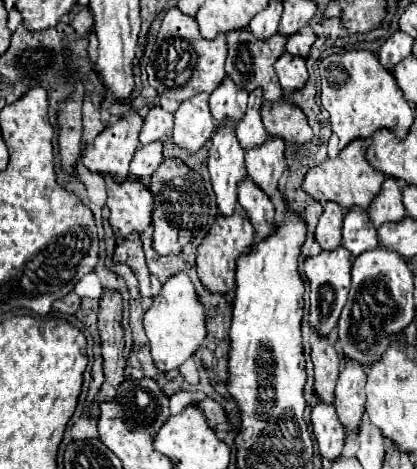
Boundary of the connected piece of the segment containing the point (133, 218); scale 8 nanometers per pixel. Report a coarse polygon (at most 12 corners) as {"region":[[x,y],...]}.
{"region":[[106,177],[116,237],[150,227],[154,197],[140,179]]}

